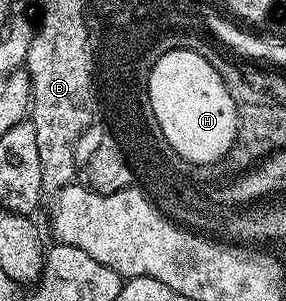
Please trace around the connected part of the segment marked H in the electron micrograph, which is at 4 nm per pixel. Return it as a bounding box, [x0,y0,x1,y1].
[151,48,235,162]

